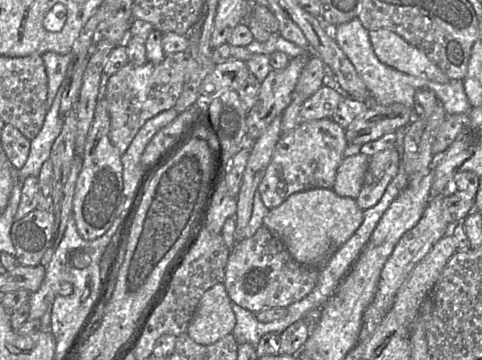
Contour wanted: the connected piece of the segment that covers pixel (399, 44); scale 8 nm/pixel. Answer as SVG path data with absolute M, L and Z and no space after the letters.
M383 28L369 32L370 41L379 60L406 74L445 84L449 78L417 47L397 33Z

